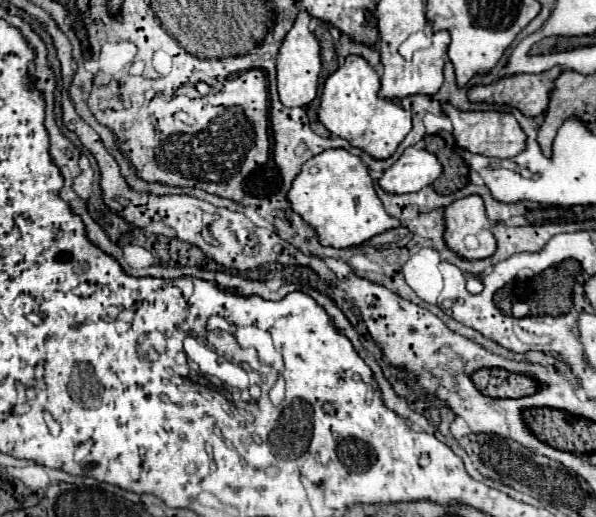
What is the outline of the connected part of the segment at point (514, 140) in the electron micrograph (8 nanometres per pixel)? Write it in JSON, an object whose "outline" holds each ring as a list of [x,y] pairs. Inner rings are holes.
{"outline":[[[445,103],[441,111],[451,119],[453,123],[453,139],[459,149],[467,149],[477,155],[495,157],[495,159],[511,159],[517,153],[525,149],[525,133],[521,131],[519,123],[511,113],[499,113],[499,111],[459,111],[453,105]]]}

